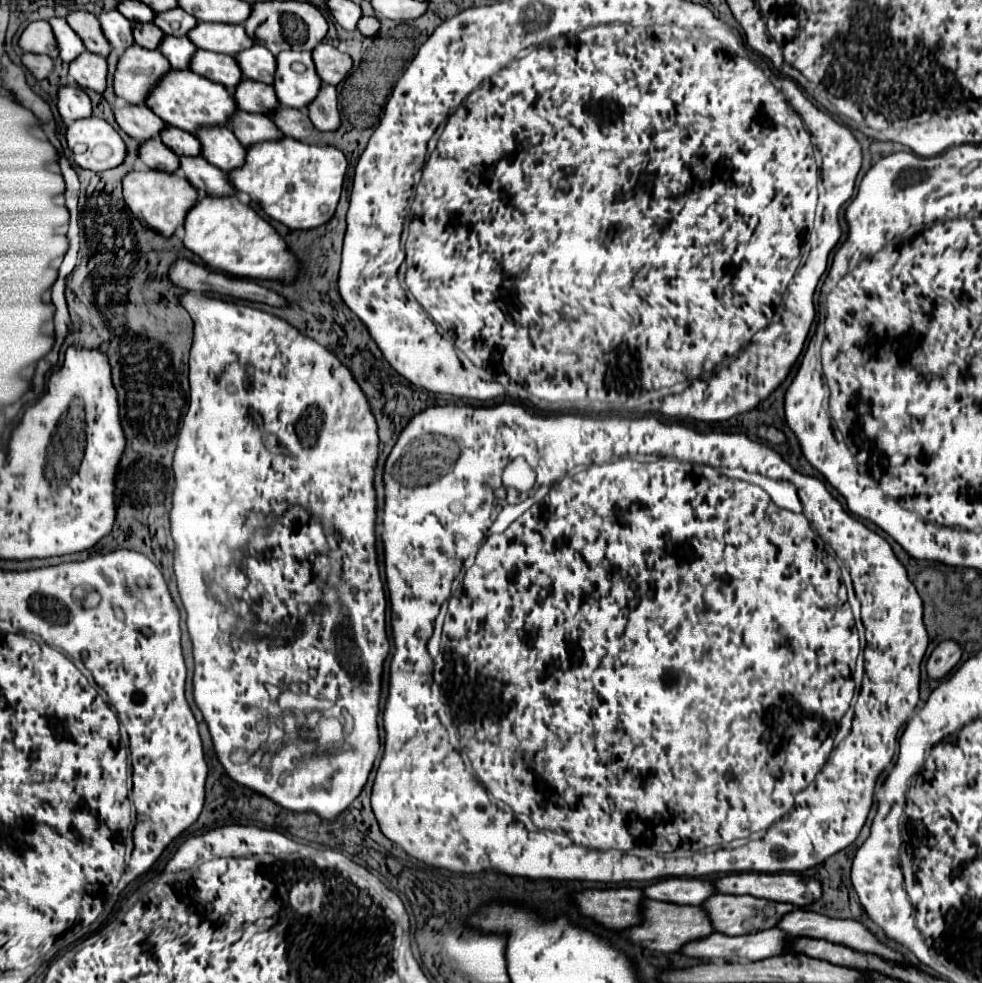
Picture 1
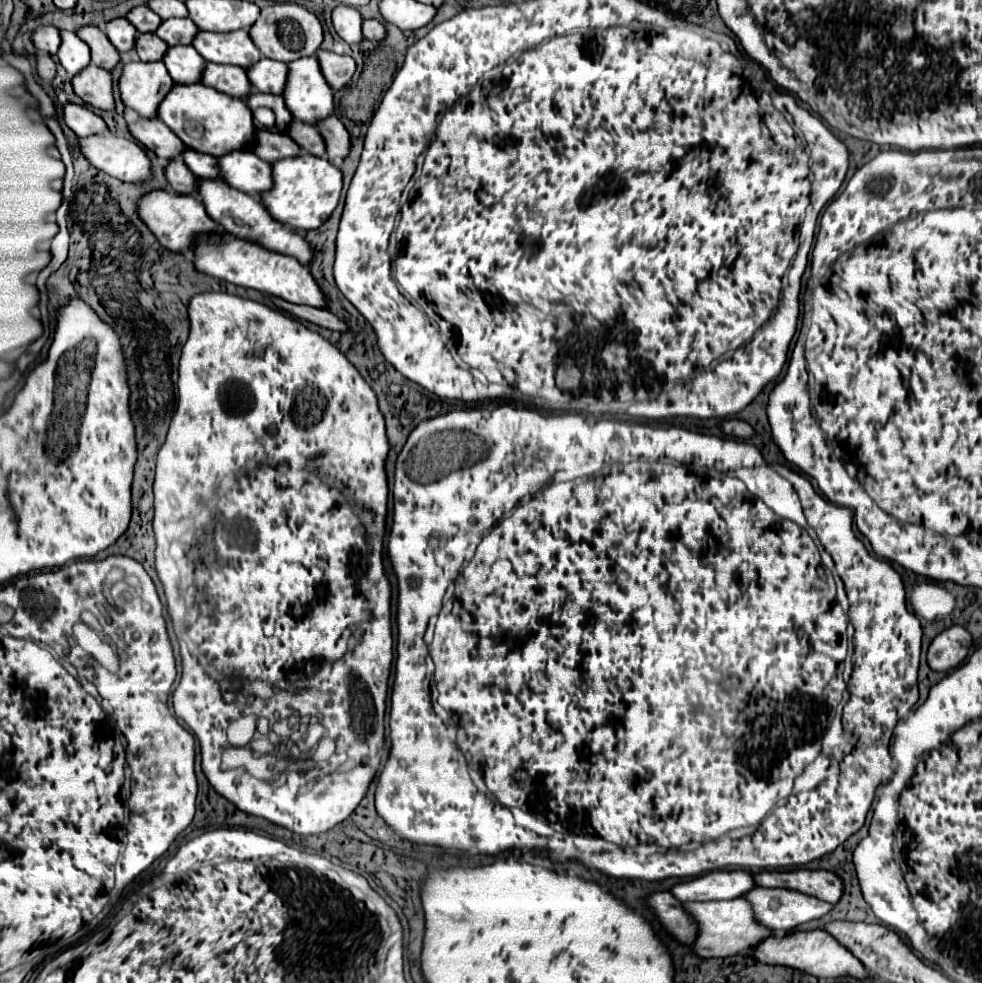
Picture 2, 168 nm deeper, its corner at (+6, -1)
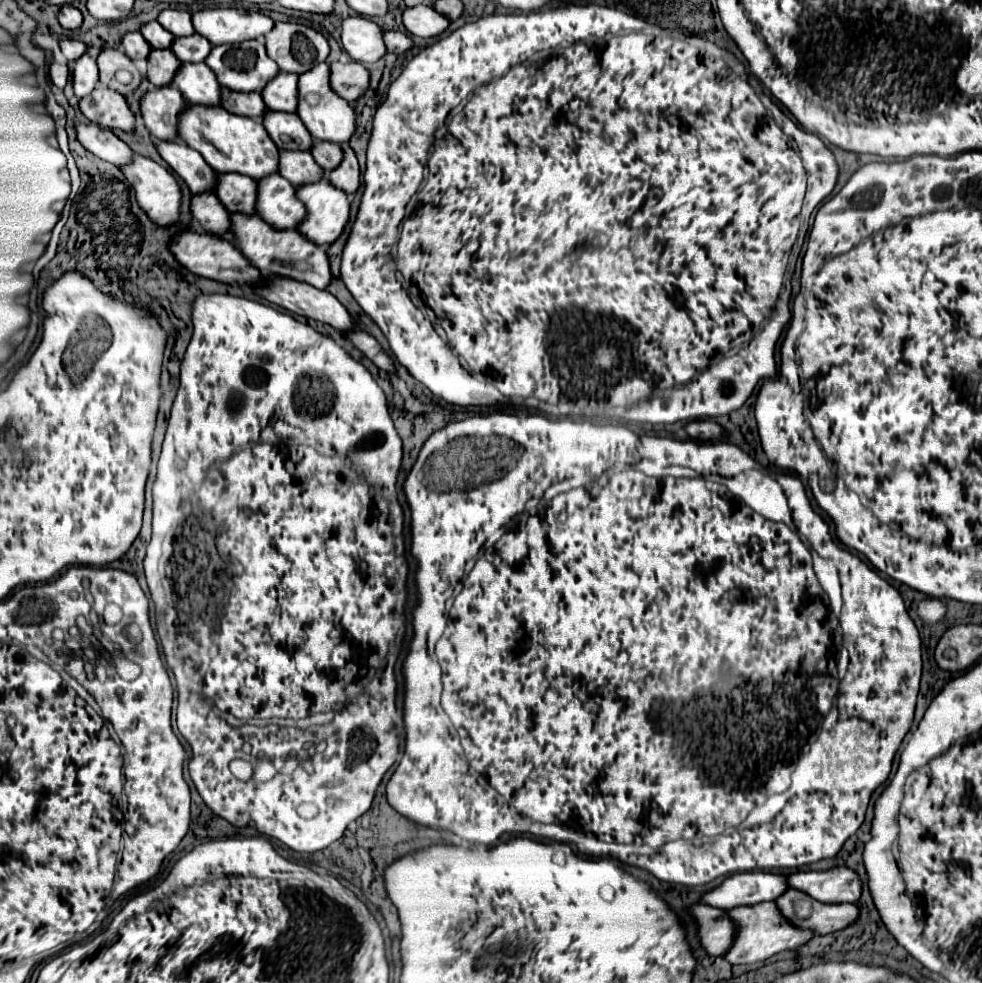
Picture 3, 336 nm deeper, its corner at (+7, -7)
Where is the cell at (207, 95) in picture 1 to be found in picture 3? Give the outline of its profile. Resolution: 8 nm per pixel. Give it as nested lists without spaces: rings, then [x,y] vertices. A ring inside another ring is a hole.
[[[192,105],[178,115],[178,137],[196,149],[216,173],[242,173],[262,179],[278,169],[278,149],[258,119],[232,115],[220,105]]]

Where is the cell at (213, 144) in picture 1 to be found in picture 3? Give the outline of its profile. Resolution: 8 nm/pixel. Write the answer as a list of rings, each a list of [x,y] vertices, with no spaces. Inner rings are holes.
[[[270,173],[256,181],[256,213],[276,229],[294,229],[304,217],[304,205],[296,199],[290,181]]]

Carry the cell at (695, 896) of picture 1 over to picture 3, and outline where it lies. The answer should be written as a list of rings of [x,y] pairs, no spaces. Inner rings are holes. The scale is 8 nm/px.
[[[766,871],[736,873],[726,877],[716,889],[702,895],[700,903],[718,909],[732,909],[740,905],[756,905],[762,901],[774,901],[786,891],[786,877]]]

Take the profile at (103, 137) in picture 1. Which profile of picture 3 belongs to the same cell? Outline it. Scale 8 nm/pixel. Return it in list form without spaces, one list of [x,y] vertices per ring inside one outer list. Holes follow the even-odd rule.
[[[134,155],[130,165],[122,165],[122,175],[130,181],[138,205],[158,225],[172,225],[180,213],[180,187],[170,171],[156,161]]]

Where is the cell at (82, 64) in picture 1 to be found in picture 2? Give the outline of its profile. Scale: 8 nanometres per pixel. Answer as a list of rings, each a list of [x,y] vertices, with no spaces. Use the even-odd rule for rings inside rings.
[[[87,67],[87,71],[81,71],[73,77],[73,89],[83,99],[83,103],[95,107],[113,111],[115,99],[113,99],[113,79],[109,71],[103,71],[101,67]]]

